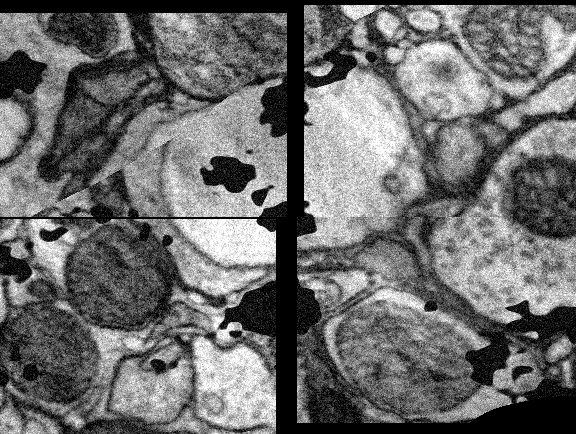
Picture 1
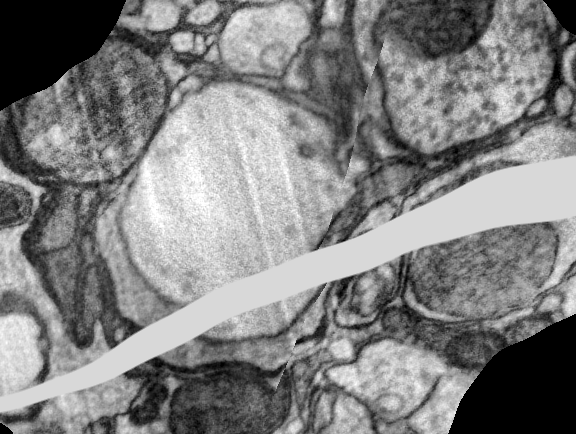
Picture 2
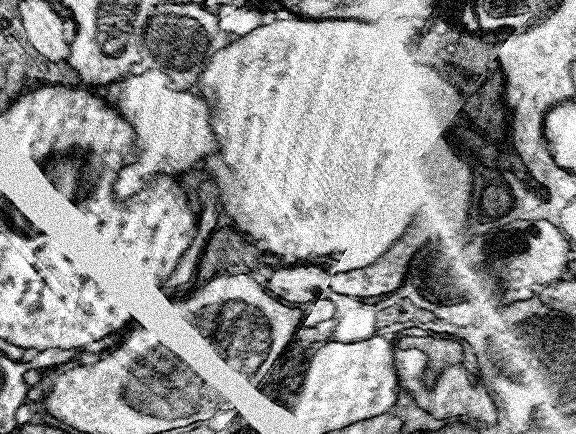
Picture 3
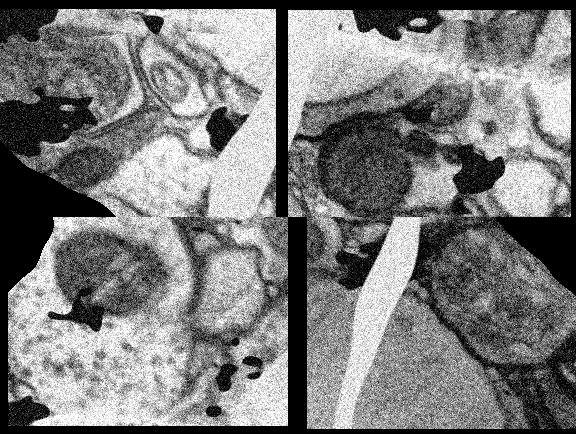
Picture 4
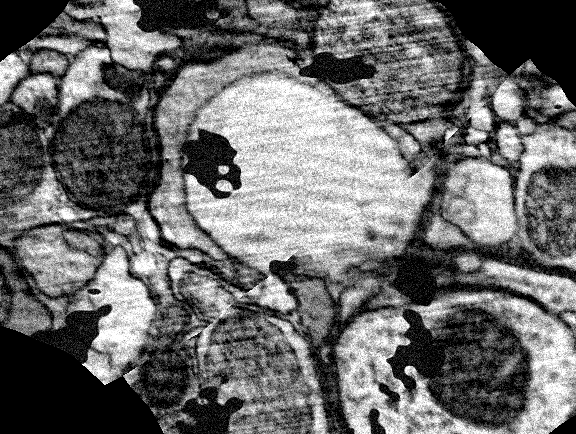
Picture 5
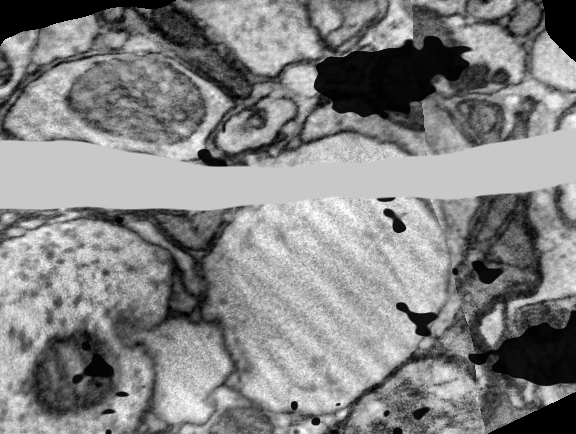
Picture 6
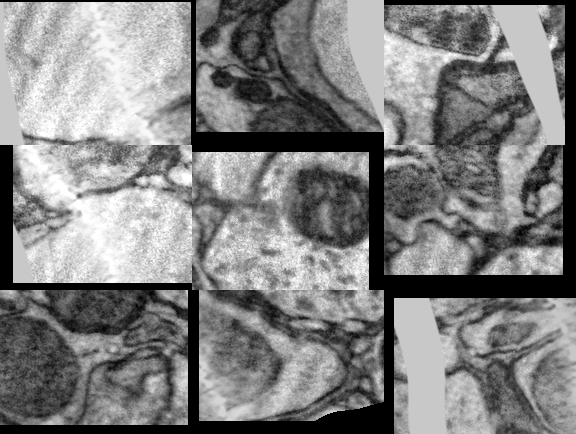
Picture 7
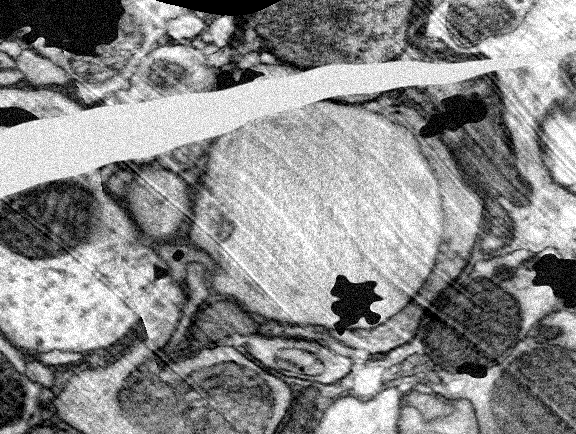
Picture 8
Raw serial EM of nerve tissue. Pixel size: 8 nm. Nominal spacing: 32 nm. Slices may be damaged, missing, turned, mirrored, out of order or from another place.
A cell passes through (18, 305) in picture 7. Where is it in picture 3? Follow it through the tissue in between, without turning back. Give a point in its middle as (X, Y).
(571, 297)

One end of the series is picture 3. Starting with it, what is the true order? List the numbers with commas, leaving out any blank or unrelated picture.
3, 6, 7, 4, 8, 1, 2, 5

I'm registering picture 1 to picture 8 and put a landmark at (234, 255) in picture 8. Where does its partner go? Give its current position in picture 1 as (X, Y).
(383, 207)

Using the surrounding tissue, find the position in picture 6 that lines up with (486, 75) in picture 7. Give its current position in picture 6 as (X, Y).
(502, 291)

